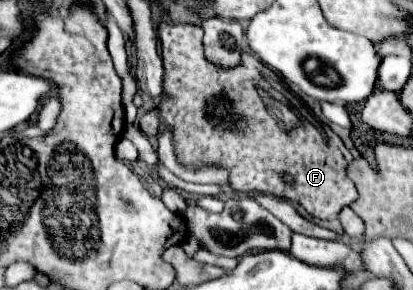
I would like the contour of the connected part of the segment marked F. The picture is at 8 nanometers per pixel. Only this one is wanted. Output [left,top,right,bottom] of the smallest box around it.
[139,24,357,220]

